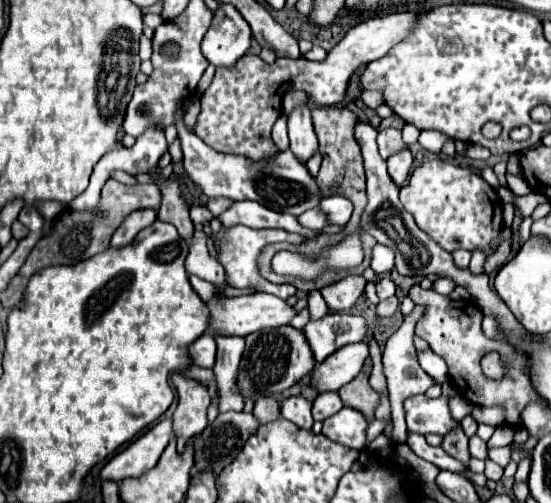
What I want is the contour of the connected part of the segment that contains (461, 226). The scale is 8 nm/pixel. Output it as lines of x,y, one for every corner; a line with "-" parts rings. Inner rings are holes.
441,157
423,161
411,173
407,185
401,187
401,203
413,213
415,223
449,253
455,249
471,251
475,247
489,249
503,227
503,203
497,191
471,169
453,165

